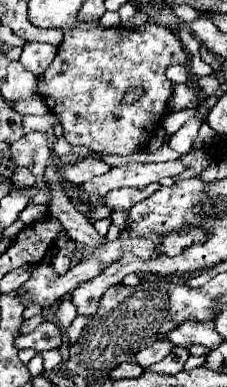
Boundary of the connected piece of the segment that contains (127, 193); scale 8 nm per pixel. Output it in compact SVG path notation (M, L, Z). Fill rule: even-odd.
M151 183L151 185L141 187L141 189L131 189L131 187L115 189L115 191L107 193L105 205L109 205L111 209L131 209L133 205L137 205L143 199L147 199L149 195L153 195L153 191L159 189L159 187L161 187L159 183Z

